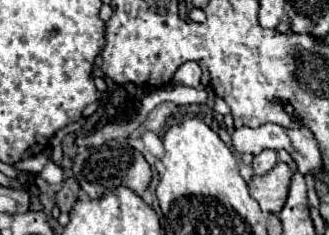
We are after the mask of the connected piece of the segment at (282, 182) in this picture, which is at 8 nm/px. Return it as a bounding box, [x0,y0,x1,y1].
[249,162,295,214]

